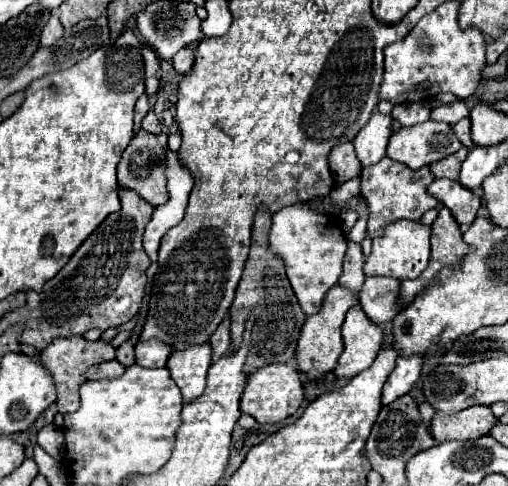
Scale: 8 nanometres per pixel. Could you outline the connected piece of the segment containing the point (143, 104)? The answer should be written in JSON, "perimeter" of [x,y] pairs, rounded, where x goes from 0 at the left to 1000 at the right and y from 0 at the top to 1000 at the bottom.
{"perimeter":[[[278,195],[278,204],[266,216],[266,270],[278,265],[278,245],[289,237],[289,228],[293,228],[293,200]]]}

